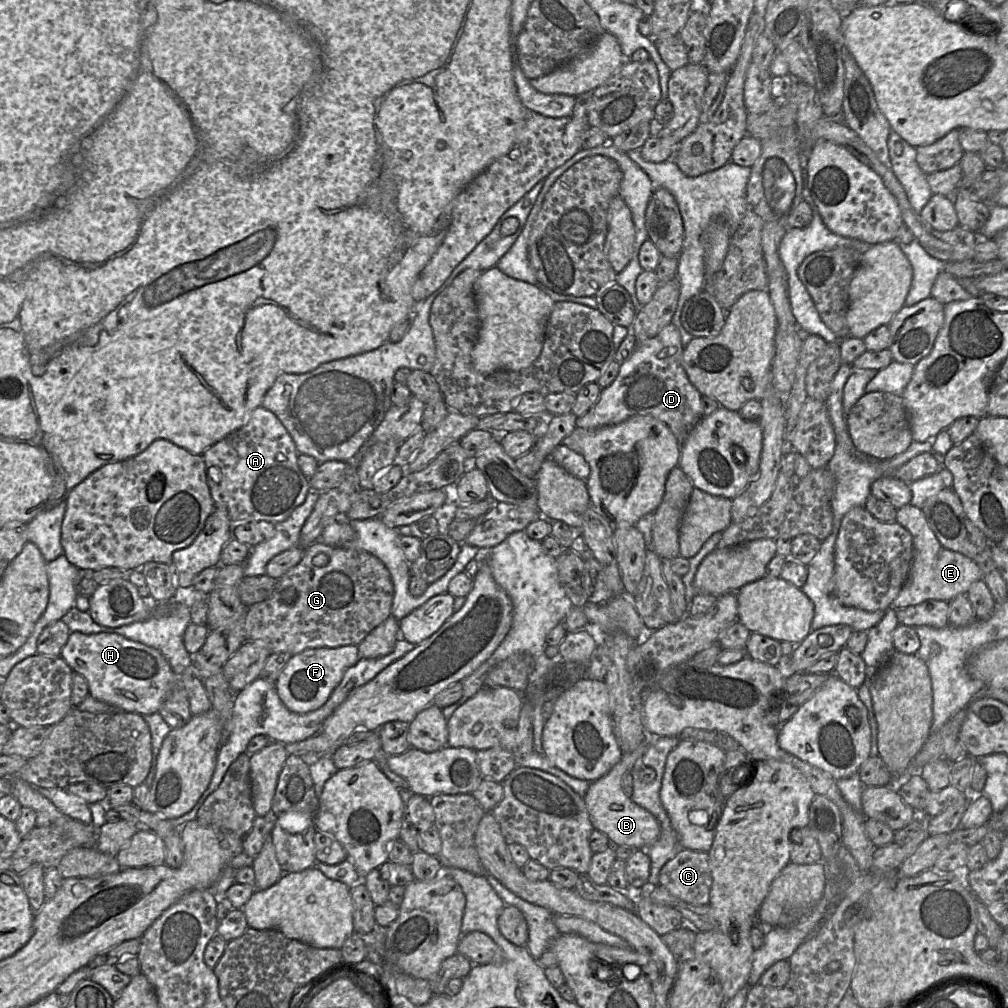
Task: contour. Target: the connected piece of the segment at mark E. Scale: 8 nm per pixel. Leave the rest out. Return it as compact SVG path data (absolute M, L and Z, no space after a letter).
M907 504L897 510L896 522L907 529L913 539L913 560L909 576L892 608L903 609L927 600L951 601L959 594L967 594L972 583L983 578L978 564L967 556L946 549L936 538L920 508Z

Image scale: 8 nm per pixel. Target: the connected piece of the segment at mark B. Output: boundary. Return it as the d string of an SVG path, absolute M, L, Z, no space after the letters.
M650 736L641 745L639 745L635 750L627 753L623 753L620 761L615 764L609 772L596 781L591 782L588 791L584 795L583 799L587 807L587 811L594 829L597 829L604 833L610 840L613 846L630 846L637 849L646 849L652 843L654 843L660 834L660 825L658 820L653 814L651 814L646 809L635 804L630 797L628 797L622 789L622 776L629 772L632 767L638 763L641 763L641 758L645 754L650 741L655 737L660 736Z

